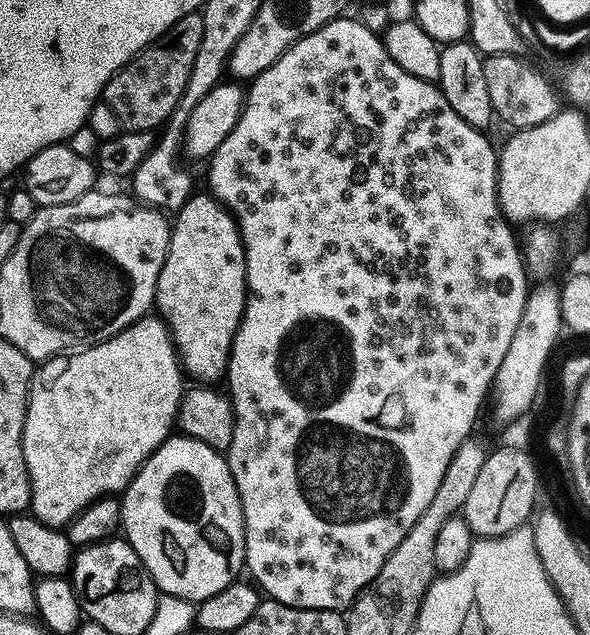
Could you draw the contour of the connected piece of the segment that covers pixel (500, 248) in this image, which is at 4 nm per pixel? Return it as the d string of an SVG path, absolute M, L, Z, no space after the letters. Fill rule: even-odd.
M339 19L330 21L312 35L308 35L300 43L296 43L282 58L264 75L257 77L249 86L246 94L246 106L240 115L240 123L236 123L236 131L224 139L220 151L211 157L208 162L210 168L209 192L217 197L238 222L238 230L242 232L242 241L246 245L246 288L248 300L246 303L246 316L242 318L242 326L234 336L234 350L230 356L230 371L228 374L229 396L232 398L234 416L238 418L234 442L228 454L230 470L242 500L242 510L246 520L246 569L251 573L253 584L269 600L279 601L288 607L297 609L332 609L335 611L349 610L357 601L359 595L380 575L384 563L388 563L390 556L404 543L408 531L420 523L420 519L432 507L444 479L448 475L448 467L452 467L454 456L460 451L465 441L471 440L474 424L478 421L478 412L482 404L487 404L492 390L495 388L500 367L504 367L504 359L508 359L508 350L512 347L512 339L516 339L516 331L520 331L520 319L524 319L526 299L530 296L531 286L526 285L528 270L524 260L524 249L514 238L515 230L511 228L502 215L502 206L498 203L498 159L496 149L490 146L485 132L473 129L456 111L452 111L452 103L448 103L446 96L435 82L425 81L408 74L404 68L396 63L395 59L386 50L385 40L374 34L361 20L346 21ZM270 329L282 329L278 337L282 337L282 385L278 385L278 397L270 397ZM286 329L302 329L302 333L286 333Z

